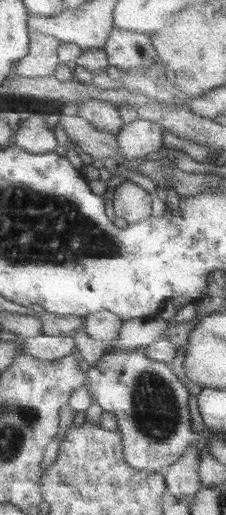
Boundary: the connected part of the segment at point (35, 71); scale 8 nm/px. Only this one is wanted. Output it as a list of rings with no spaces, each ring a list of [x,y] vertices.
[[[36,29],[30,30],[30,40],[30,54],[18,61],[16,74],[28,78],[55,76],[61,63],[58,57],[60,40]]]

